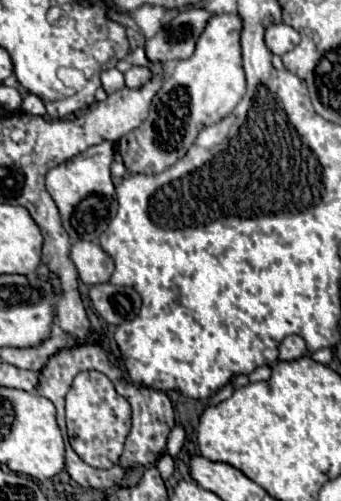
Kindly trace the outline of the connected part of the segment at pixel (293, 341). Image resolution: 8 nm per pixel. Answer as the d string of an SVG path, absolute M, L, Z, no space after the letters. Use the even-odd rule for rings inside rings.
M287 336L279 344L279 360L297 360L307 352L305 340L301 336Z

